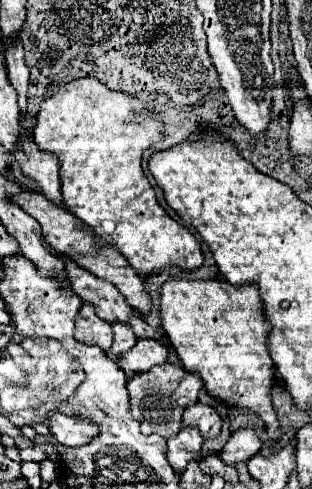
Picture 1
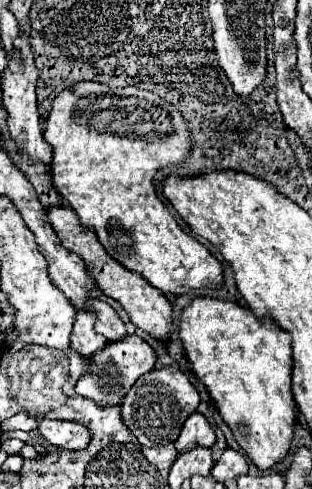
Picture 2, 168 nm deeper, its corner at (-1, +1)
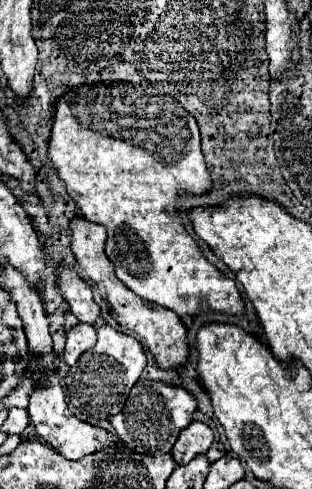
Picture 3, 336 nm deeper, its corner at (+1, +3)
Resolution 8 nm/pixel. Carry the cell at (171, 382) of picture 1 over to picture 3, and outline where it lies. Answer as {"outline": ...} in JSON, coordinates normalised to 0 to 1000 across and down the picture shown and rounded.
{"outline":[[[455,777],[436,781],[423,793],[423,806],[410,810],[410,822],[385,847],[365,851],[365,888],[417,912],[442,928],[538,928],[571,896],[571,888],[615,863],[615,847],[628,838],[628,814],[564,789],[538,789],[494,777]]]}

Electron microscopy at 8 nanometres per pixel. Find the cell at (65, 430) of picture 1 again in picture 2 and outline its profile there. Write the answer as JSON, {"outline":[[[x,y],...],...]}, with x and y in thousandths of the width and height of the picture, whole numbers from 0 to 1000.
{"outline":[[[135,855],[122,879],[160,908],[212,920],[263,920],[288,904],[288,879],[250,863]]]}

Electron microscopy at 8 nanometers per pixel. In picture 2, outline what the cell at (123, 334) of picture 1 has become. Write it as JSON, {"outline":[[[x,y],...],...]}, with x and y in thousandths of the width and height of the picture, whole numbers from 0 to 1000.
{"outline":[[[314,609],[288,613],[288,626],[295,626],[295,638],[308,638],[308,646],[314,646],[314,658],[301,667],[308,679],[340,687],[353,699],[385,699],[404,691],[404,683],[410,683],[404,667],[359,626],[346,626],[340,618],[327,618]]]}

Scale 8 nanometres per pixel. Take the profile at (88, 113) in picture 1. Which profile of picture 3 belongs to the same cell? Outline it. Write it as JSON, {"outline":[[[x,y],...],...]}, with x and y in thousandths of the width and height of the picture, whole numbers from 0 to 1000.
{"outline":[[[417,168],[250,176],[179,209],[154,323],[205,368],[218,397],[244,409],[256,438],[346,470],[340,524],[372,544],[372,564],[423,597],[474,618],[558,634],[577,650],[622,646],[635,634],[782,646],[782,618],[756,577],[724,569],[647,524],[577,444],[545,434],[577,397],[635,401],[679,384],[679,364],[641,307],[635,254],[564,200],[532,196],[526,184],[513,184],[513,196],[481,196],[474,176]]]}

